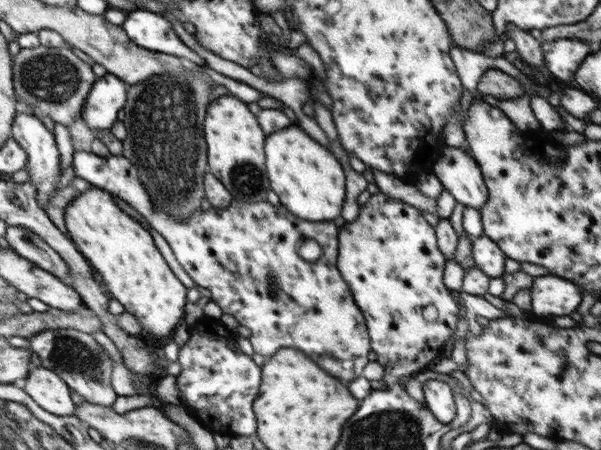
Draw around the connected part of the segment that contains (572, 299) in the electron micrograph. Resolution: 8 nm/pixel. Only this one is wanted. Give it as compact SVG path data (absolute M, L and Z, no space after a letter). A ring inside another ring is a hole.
M552 274L533 277L530 290L535 316L570 316L583 298L577 285Z

